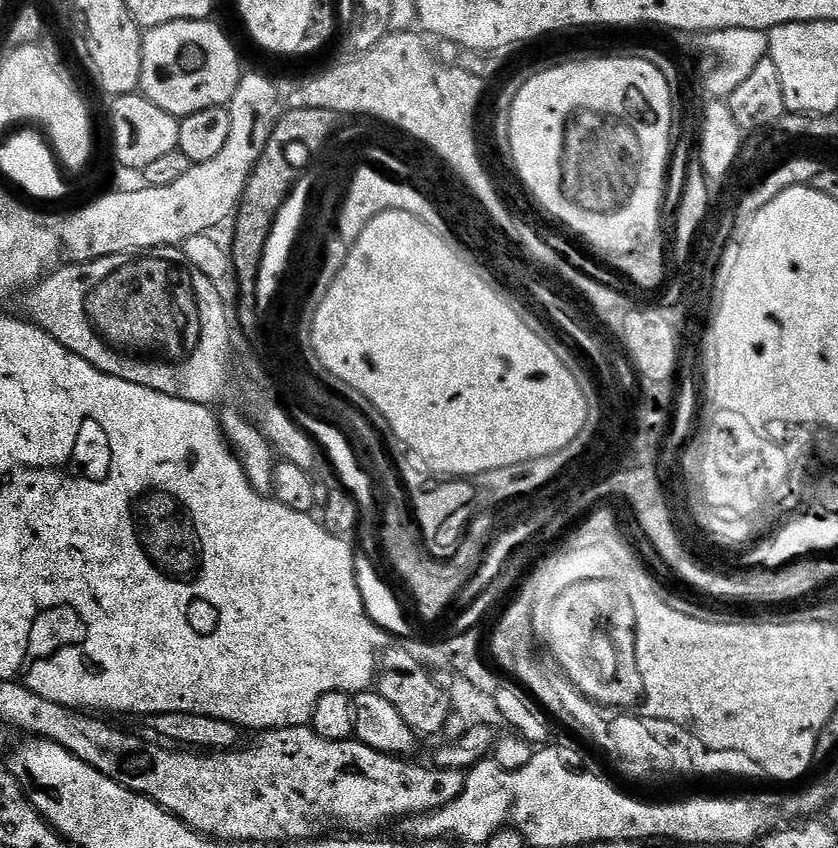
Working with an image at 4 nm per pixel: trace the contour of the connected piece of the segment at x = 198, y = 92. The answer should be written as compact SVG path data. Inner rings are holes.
M211 19L179 20L157 28L149 28L143 33L142 78L139 91L150 102L154 102L154 106L166 110L166 114L183 118L232 103L232 96L236 92L236 87L240 85L242 75L240 56L236 53L235 46L228 41L227 34L212 23Z

